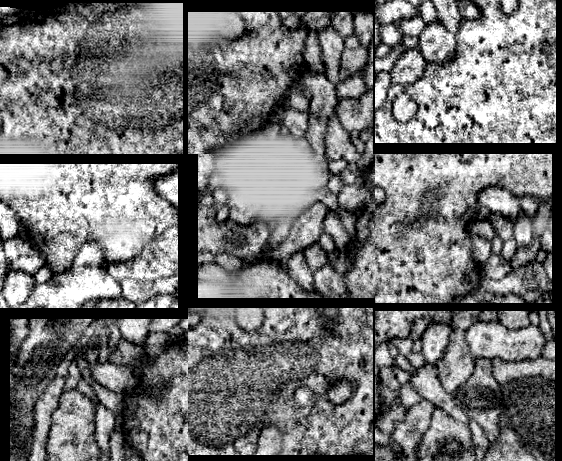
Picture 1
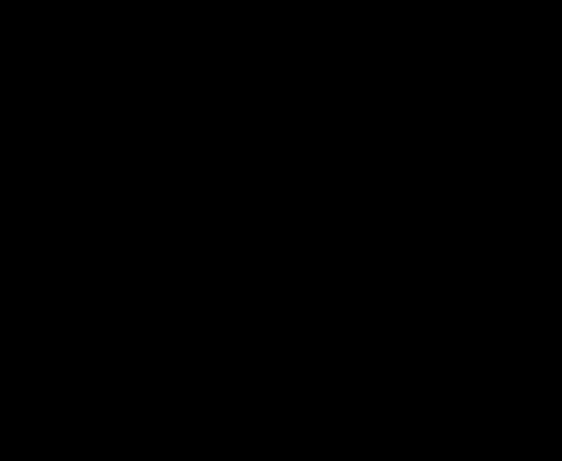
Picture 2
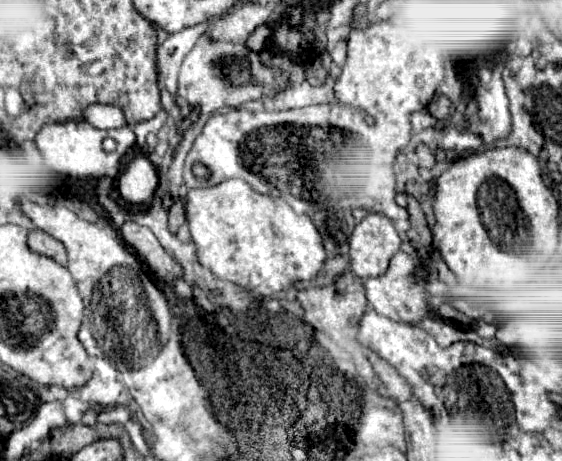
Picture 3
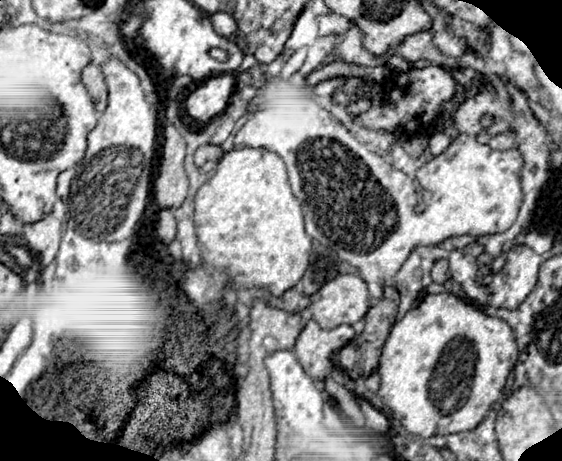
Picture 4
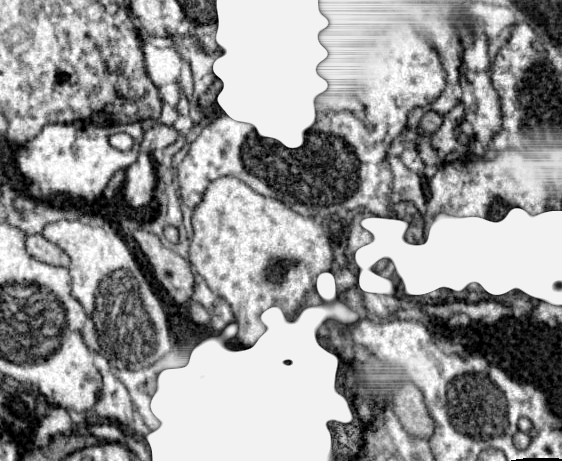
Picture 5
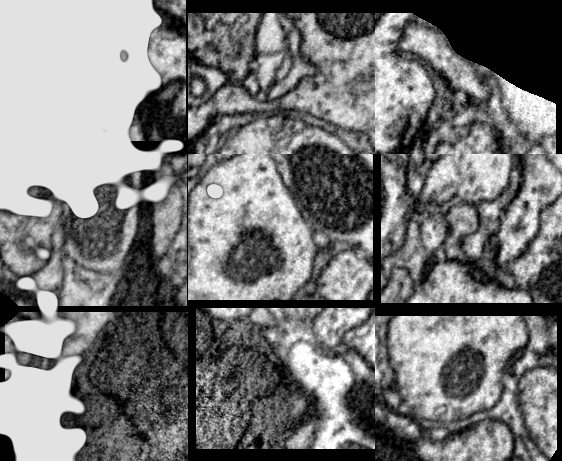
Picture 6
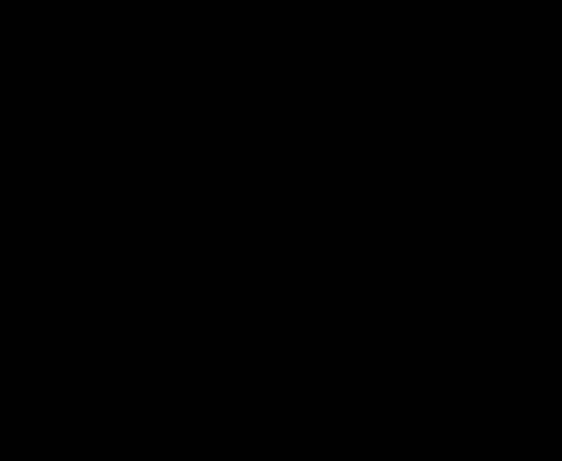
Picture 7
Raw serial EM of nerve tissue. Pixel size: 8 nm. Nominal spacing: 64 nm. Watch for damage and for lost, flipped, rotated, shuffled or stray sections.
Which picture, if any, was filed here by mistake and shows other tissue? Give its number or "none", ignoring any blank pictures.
1

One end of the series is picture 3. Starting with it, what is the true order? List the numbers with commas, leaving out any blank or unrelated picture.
3, 4, 5, 6

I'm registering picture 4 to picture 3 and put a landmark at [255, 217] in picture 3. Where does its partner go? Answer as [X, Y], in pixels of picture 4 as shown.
[271, 203]

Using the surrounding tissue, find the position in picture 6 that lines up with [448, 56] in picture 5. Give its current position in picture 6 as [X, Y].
[522, 172]

